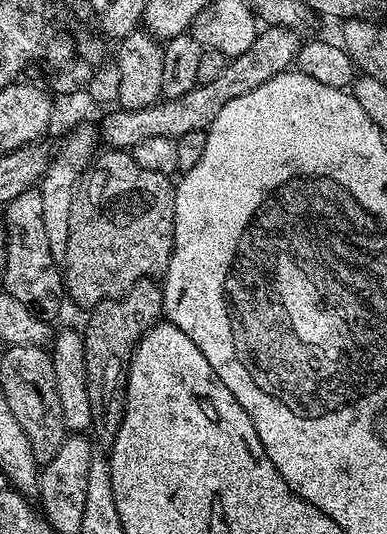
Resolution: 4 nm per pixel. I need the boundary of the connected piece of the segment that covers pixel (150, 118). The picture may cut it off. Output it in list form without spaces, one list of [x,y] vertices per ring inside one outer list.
[[[267,25],[256,34],[255,43],[238,57],[228,62],[227,68],[214,77],[213,81],[200,82],[193,89],[189,89],[189,93],[185,93],[176,99],[163,99],[158,103],[149,105],[145,109],[135,109],[133,111],[125,111],[115,109],[112,115],[107,115],[103,119],[103,133],[101,129],[101,139],[106,146],[111,149],[133,149],[141,141],[145,141],[145,137],[165,136],[170,139],[177,139],[179,136],[189,133],[190,131],[201,131],[211,126],[212,121],[217,117],[217,113],[221,113],[221,109],[225,105],[229,105],[229,101],[233,101],[237,97],[245,97],[245,93],[249,93],[253,89],[257,89],[261,85],[265,85],[265,81],[269,81],[273,77],[277,77],[283,71],[288,70],[296,62],[299,48],[301,46],[301,38],[299,39],[299,31],[278,25]]]

